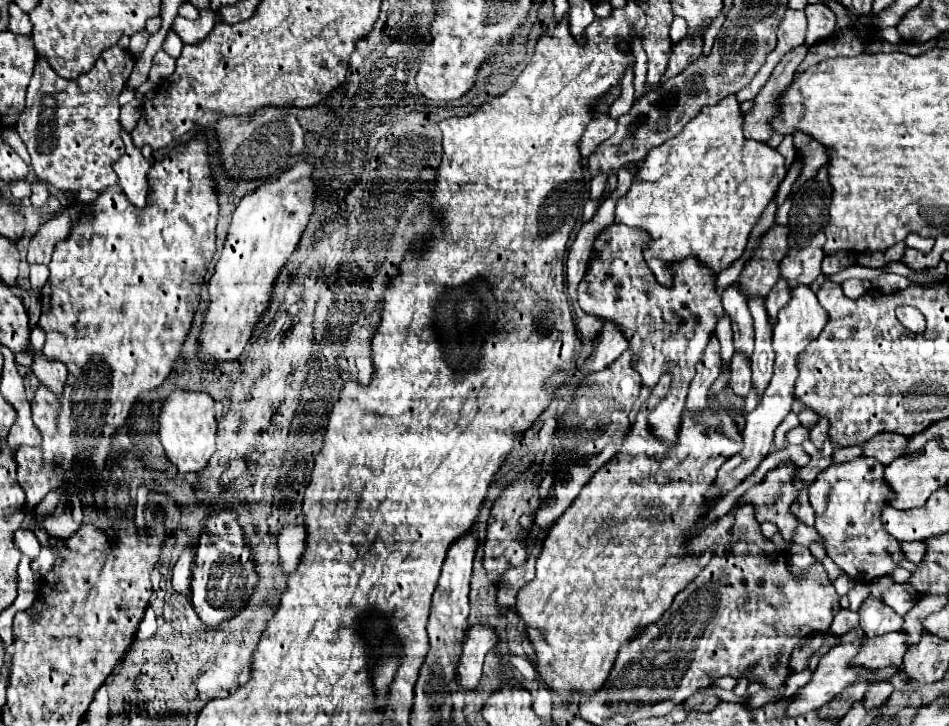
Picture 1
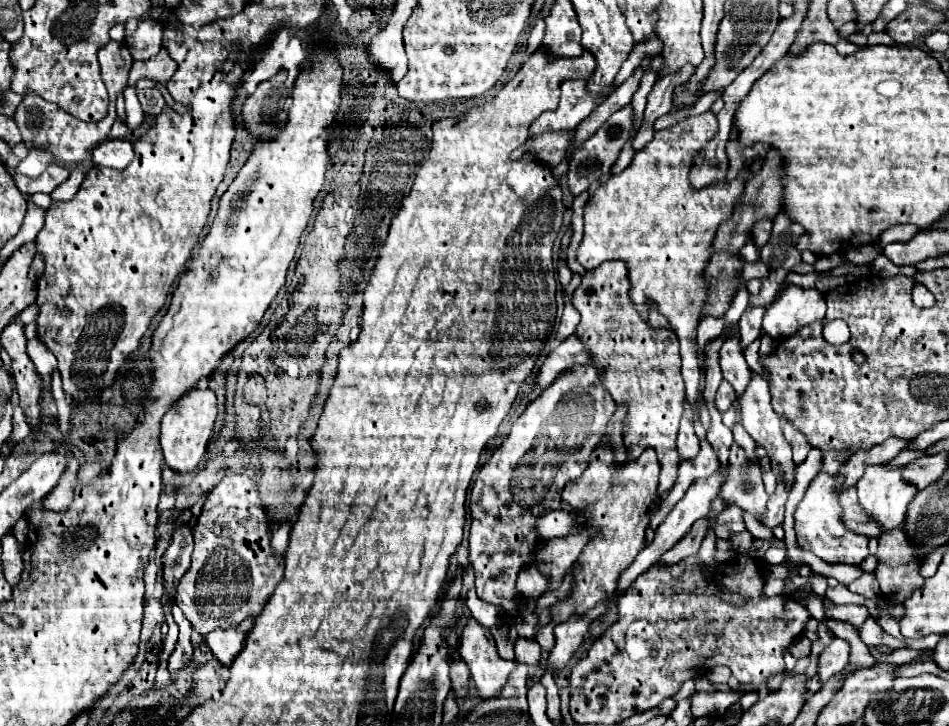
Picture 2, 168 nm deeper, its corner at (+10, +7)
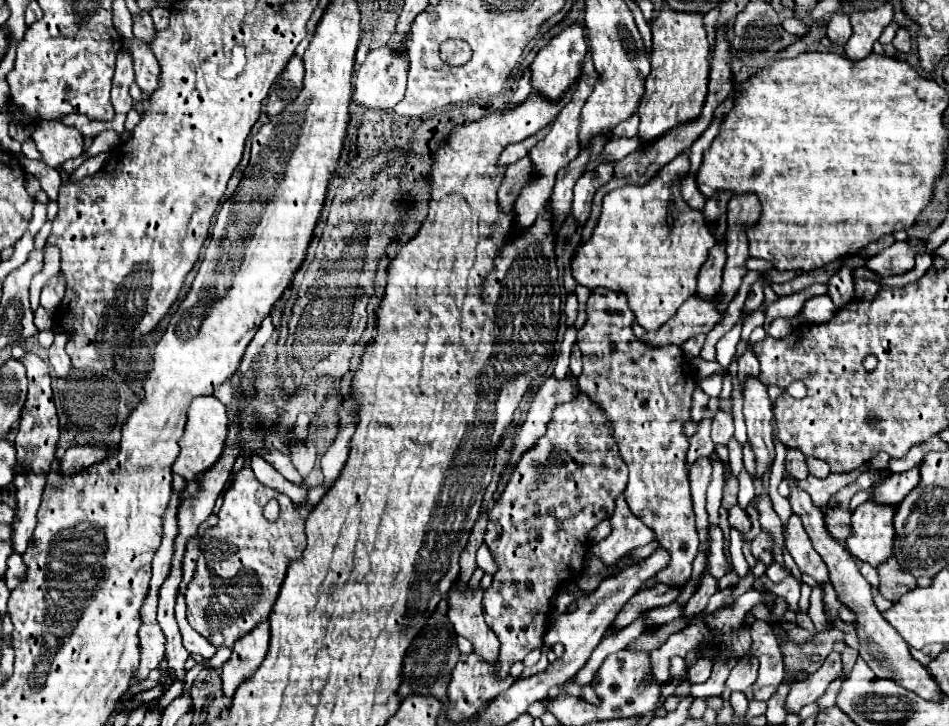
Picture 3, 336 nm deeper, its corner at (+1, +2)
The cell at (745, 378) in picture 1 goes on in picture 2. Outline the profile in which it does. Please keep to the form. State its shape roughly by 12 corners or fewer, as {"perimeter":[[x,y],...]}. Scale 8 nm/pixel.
{"perimeter":[[722,380],[714,404],[726,412],[736,398],[730,384]]}

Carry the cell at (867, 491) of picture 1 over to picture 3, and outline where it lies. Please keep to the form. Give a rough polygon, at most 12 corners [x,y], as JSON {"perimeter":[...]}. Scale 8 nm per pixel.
{"perimeter":[[801,517],[785,529],[787,549],[801,573],[829,581],[825,561],[813,549]]}

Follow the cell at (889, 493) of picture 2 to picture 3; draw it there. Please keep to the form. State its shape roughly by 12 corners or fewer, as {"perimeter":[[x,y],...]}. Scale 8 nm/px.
{"perimeter":[[859,505],[845,549],[875,567],[893,553],[897,505]]}

